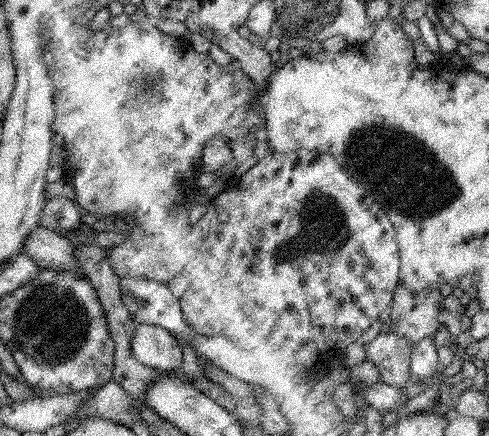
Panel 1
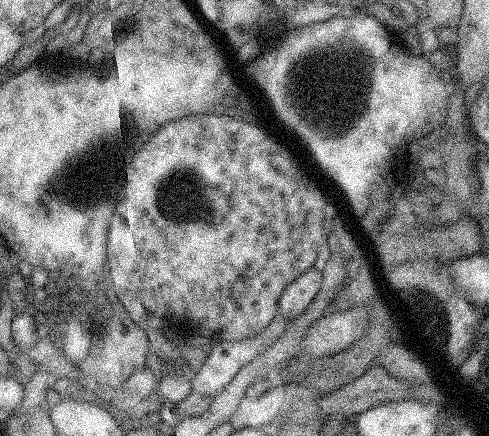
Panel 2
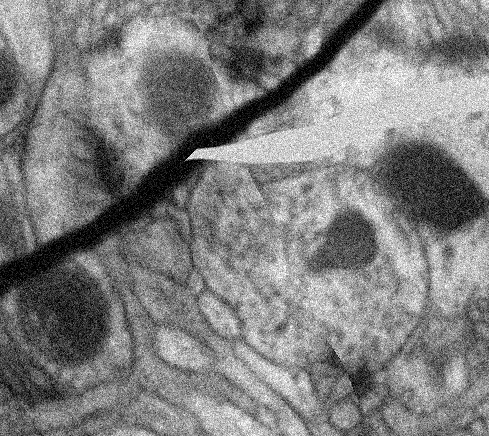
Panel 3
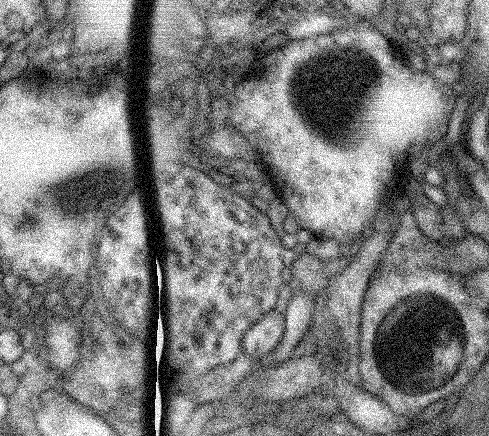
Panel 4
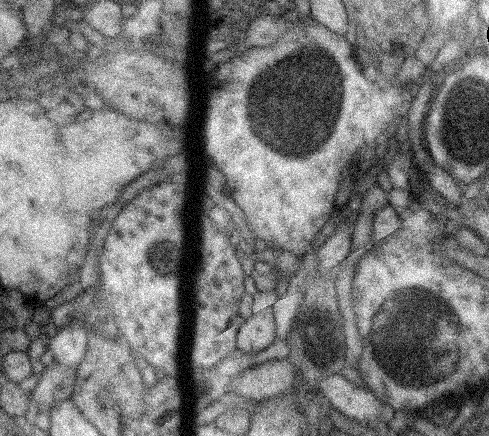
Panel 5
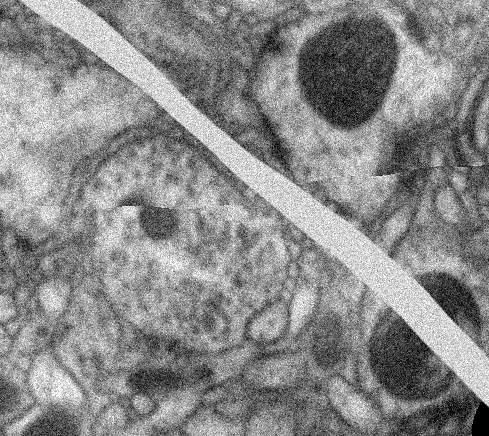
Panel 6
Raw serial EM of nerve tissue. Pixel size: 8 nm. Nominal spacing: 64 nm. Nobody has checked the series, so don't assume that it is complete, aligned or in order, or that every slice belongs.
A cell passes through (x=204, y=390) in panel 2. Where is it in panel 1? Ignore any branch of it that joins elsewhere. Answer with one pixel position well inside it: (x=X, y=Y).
(x=150, y=304)

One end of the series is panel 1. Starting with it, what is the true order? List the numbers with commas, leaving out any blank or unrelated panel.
1, 3, 2, 4, 6, 5

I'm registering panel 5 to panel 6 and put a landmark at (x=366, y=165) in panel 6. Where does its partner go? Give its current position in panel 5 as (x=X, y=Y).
(x=322, y=193)

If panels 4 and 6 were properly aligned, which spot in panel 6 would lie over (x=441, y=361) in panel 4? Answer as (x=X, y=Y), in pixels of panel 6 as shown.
(x=435, y=370)

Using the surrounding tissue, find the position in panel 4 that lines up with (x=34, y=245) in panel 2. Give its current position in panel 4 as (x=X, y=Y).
(x=20, y=260)

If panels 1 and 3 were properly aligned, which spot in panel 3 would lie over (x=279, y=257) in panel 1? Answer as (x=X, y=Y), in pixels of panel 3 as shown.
(x=304, y=269)

